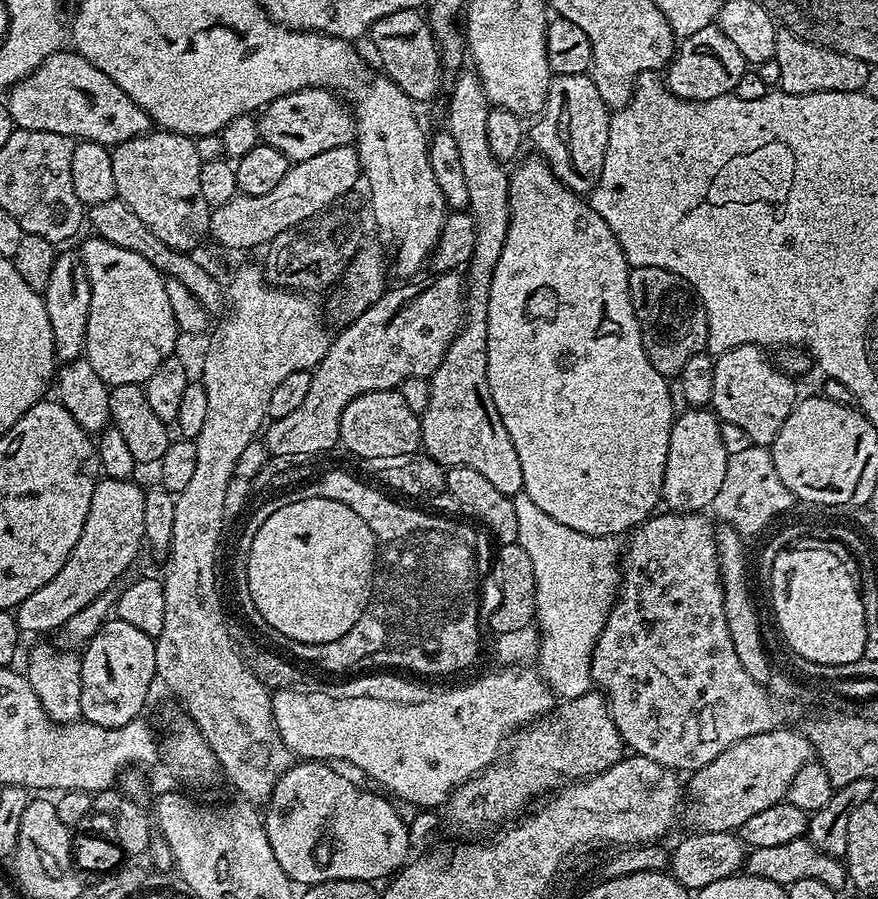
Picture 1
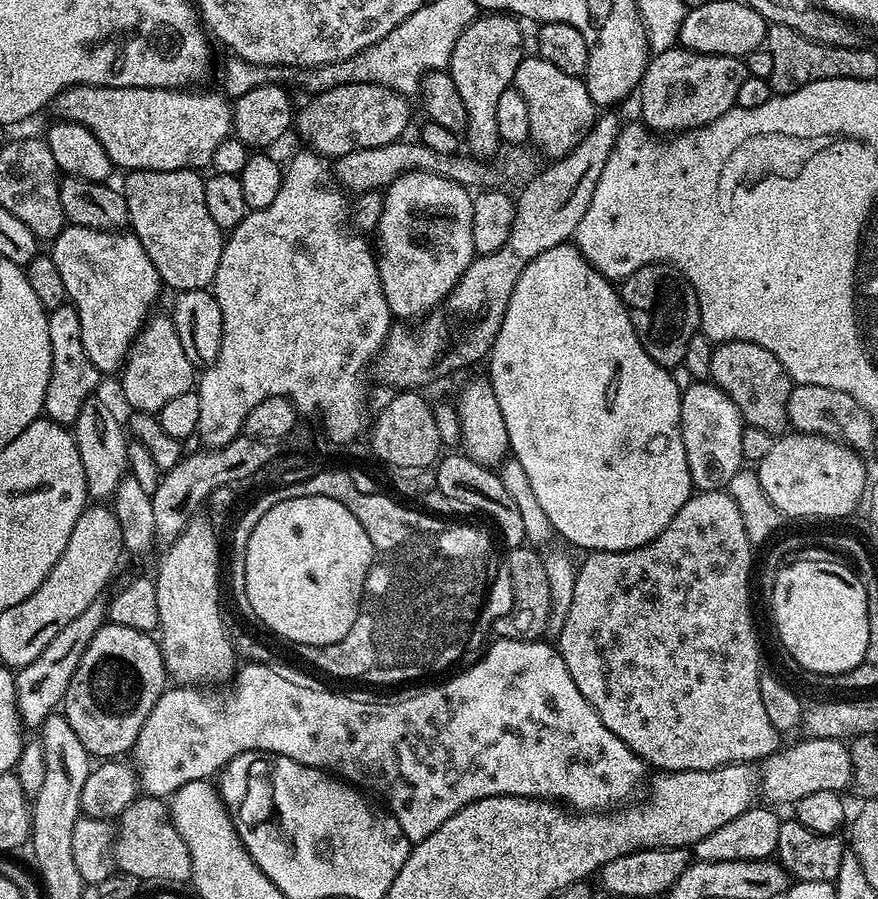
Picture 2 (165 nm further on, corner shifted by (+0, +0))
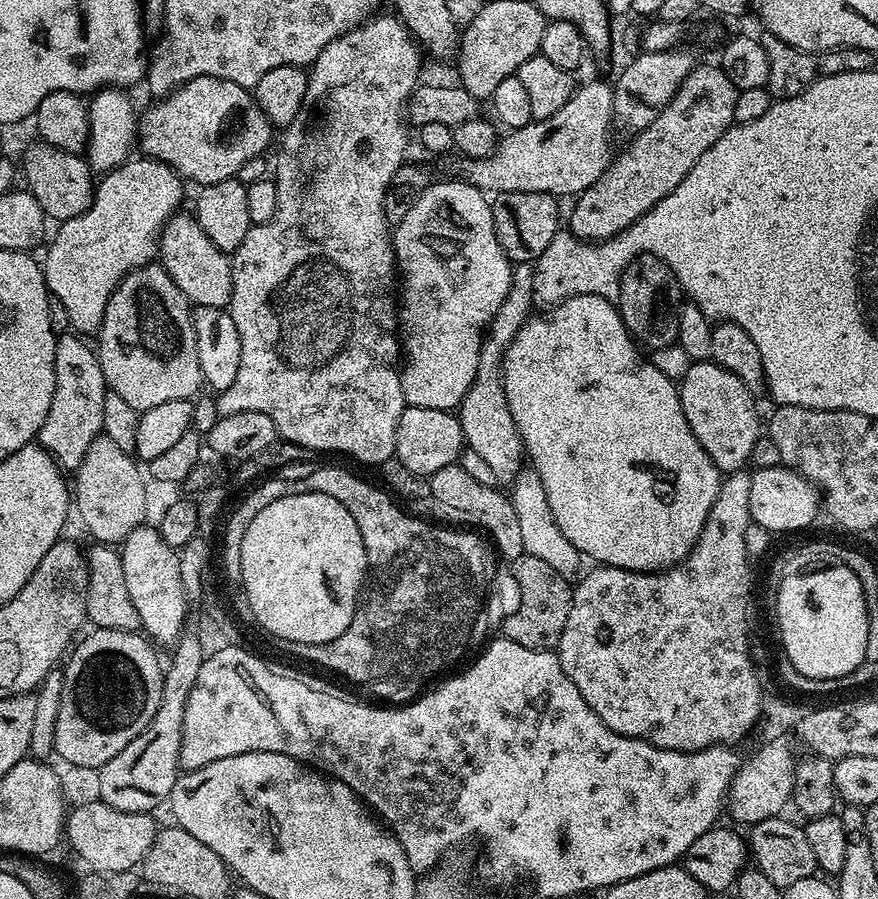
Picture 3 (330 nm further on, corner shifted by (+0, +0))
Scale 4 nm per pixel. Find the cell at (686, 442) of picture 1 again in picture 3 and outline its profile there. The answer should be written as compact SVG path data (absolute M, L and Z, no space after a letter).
M711 360L692 362L687 366L689 368L685 370L684 377L678 380L678 387L682 414L686 414L686 422L694 434L694 438L698 438L702 450L706 450L706 454L710 454L714 466L718 466L721 473L731 474L741 471L751 461L754 442L758 442L758 438L762 434L762 418L760 422L760 412L756 409L755 398L752 397L755 396L753 389L745 386L742 378L730 374L730 370L712 363Z

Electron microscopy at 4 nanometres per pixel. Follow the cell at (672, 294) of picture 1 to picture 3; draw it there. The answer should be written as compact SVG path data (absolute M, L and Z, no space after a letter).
M635 256L620 277L618 311L637 345L648 348L668 348L678 338L678 318L682 307L682 289L678 278L657 256Z

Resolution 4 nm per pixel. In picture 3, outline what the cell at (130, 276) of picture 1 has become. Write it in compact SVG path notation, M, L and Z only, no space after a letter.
M129 158L120 167L105 171L94 188L92 204L78 218L70 218L59 225L52 236L52 245L42 259L44 282L49 293L66 306L71 331L99 333L100 323L106 314L108 299L122 282L122 278L133 268L153 263L158 252L160 232L170 217L176 215L184 196L185 181L170 166L151 158Z

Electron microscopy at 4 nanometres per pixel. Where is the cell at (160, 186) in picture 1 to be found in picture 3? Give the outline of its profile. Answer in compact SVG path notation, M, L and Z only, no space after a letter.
M177 211L168 219L160 232L158 260L165 270L174 278L174 284L196 308L214 306L227 308L232 293L232 261L229 253L218 250L210 238L206 238L206 230L196 221L195 215Z

